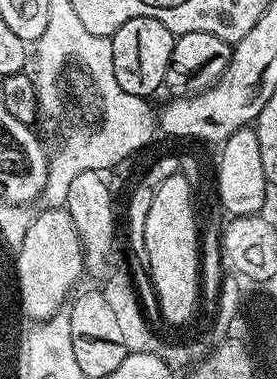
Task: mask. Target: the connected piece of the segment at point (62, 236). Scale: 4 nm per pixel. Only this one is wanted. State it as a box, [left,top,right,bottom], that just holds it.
[16,209,84,321]

